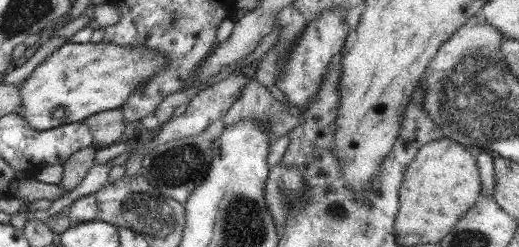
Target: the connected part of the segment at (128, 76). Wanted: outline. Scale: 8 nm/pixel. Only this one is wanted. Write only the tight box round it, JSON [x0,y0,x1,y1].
[17,41,166,131]

